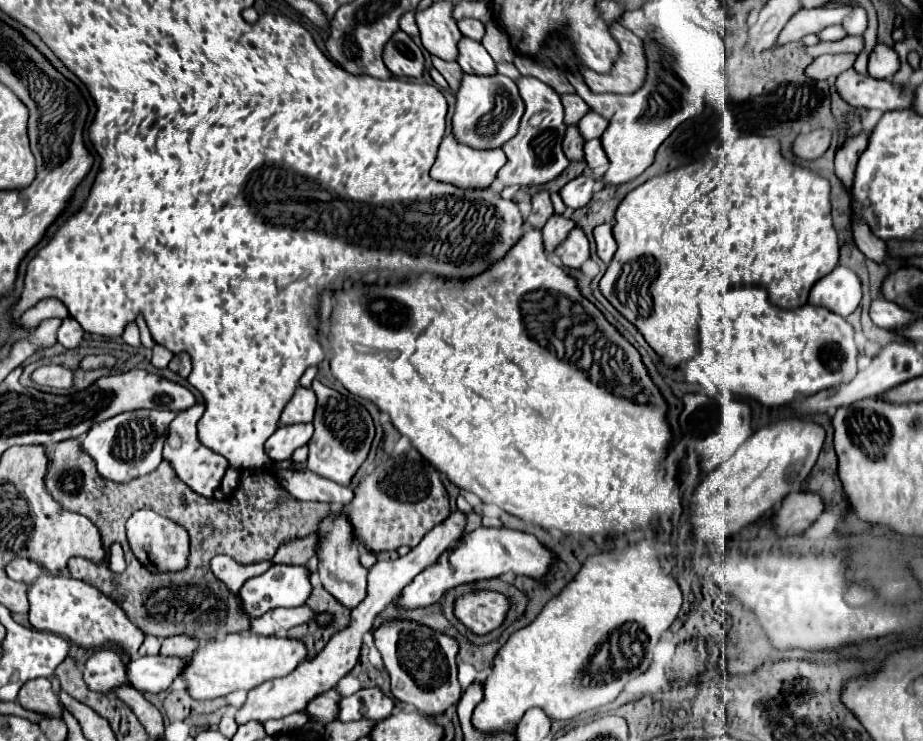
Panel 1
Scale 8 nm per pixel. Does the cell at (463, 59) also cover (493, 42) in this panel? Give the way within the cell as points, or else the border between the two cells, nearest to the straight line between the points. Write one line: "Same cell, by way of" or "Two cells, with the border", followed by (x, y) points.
Two cells, with the border (481, 42), (483, 44), (483, 47), (485, 47), (485, 49), (487, 50), (487, 53), (491, 55), (493, 61), (495, 61), (496, 64)

